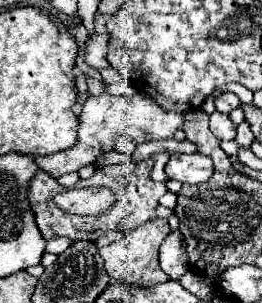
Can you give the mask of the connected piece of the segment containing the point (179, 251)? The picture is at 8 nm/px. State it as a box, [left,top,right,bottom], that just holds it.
[160,229,188,279]

